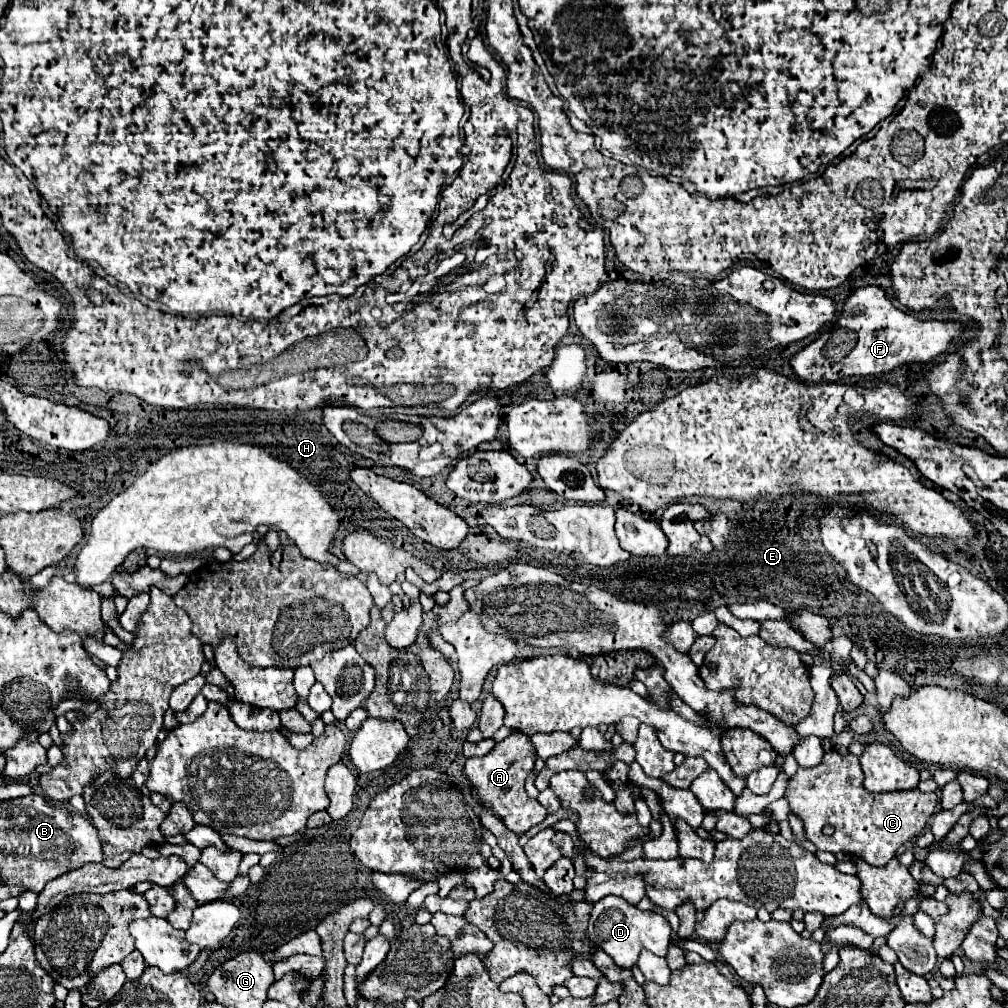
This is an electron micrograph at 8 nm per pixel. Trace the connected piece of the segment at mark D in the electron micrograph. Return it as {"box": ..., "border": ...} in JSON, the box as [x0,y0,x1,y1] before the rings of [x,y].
{"box":[588,896,670,968],"border":[[[606,896],[592,906],[588,920],[588,938],[592,938],[592,944],[604,950],[620,968],[632,968],[642,950],[650,950],[656,956],[664,956],[668,952],[670,924],[658,912],[644,912],[624,902],[624,898]]]}

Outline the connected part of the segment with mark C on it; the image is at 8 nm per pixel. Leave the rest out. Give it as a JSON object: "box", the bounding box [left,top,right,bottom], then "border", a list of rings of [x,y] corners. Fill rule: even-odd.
{"box":[784,750,938,866],"border":[[[832,750],[832,752],[824,754],[824,758],[818,766],[798,768],[798,772],[788,780],[784,798],[790,804],[790,812],[802,820],[806,838],[812,844],[816,844],[818,850],[826,850],[832,854],[838,854],[838,852],[858,854],[872,866],[884,866],[886,862],[890,862],[894,858],[896,850],[902,844],[916,838],[924,830],[926,822],[936,812],[938,796],[936,796],[936,792],[920,792],[920,790],[906,790],[906,792],[896,792],[896,794],[872,794],[872,792],[864,790],[862,780],[864,780],[864,774],[860,770],[858,758],[850,752],[846,756],[842,756],[836,750]],[[828,824],[834,826],[834,836],[822,834],[822,828]]]}

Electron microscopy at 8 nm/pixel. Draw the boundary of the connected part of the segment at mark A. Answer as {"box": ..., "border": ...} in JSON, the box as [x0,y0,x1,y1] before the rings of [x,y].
{"box":[464,732,548,834],"border":[[[512,732],[506,740],[498,742],[494,750],[480,758],[468,758],[464,764],[464,776],[468,778],[472,790],[476,792],[476,798],[480,804],[484,804],[492,814],[498,814],[502,818],[504,826],[508,826],[514,834],[524,834],[530,828],[544,822],[548,816],[546,808],[538,804],[538,800],[526,796],[524,780],[528,772],[532,772],[536,762],[536,750],[530,742],[530,738],[522,732]]]}

